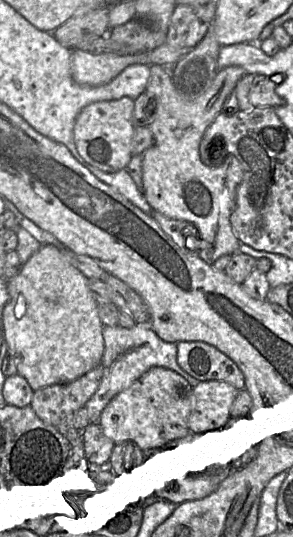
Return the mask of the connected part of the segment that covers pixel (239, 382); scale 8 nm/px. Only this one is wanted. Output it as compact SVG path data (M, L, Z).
M180 342L177 344L177 361L199 383L224 383L233 388L239 399L249 399L243 373L215 347L203 342Z

